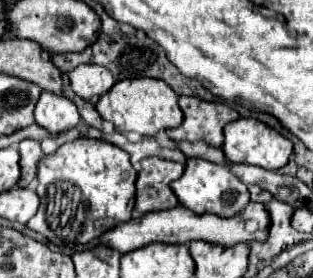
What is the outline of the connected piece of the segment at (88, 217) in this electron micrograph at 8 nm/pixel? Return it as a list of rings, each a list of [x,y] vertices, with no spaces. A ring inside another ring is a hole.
[[[80,138],[80,140],[66,142],[58,148],[56,154],[44,156],[38,164],[36,194],[40,196],[40,208],[26,226],[42,234],[54,246],[88,244],[94,238],[102,236],[104,232],[132,218],[134,194],[136,194],[134,184],[136,184],[136,170],[130,164],[130,156],[118,146],[104,140],[94,140],[94,138]]]

